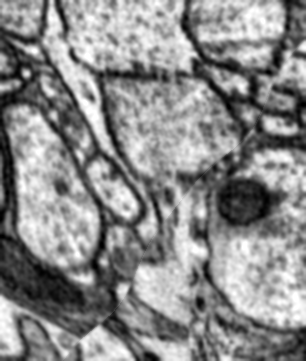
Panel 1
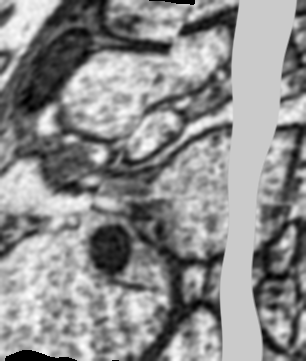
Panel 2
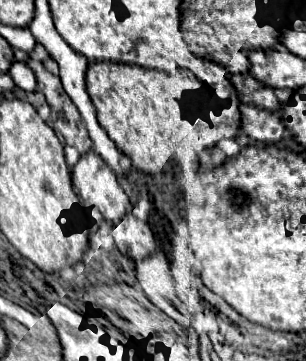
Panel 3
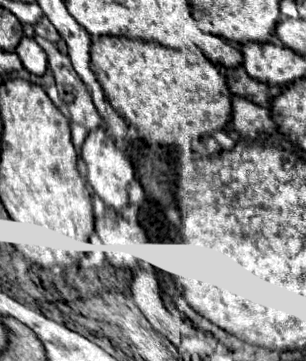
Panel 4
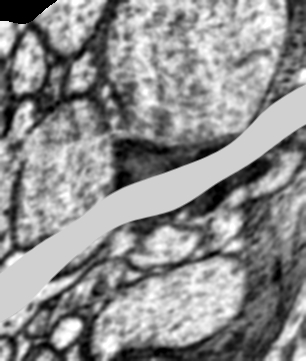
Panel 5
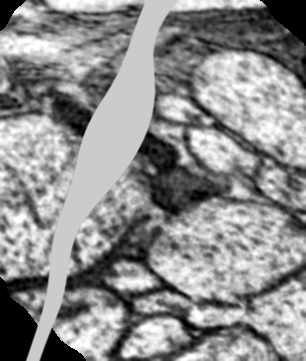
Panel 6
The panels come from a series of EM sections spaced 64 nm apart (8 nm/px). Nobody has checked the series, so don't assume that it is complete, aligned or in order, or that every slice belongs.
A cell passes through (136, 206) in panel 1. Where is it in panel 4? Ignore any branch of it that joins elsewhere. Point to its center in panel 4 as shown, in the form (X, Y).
(109, 171)

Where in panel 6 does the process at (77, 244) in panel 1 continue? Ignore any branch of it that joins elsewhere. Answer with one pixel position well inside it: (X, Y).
(271, 109)

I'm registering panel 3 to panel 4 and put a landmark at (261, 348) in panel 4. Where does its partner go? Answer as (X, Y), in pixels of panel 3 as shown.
(270, 329)

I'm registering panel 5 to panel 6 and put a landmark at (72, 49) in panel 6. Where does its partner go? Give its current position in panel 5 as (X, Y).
(303, 202)

